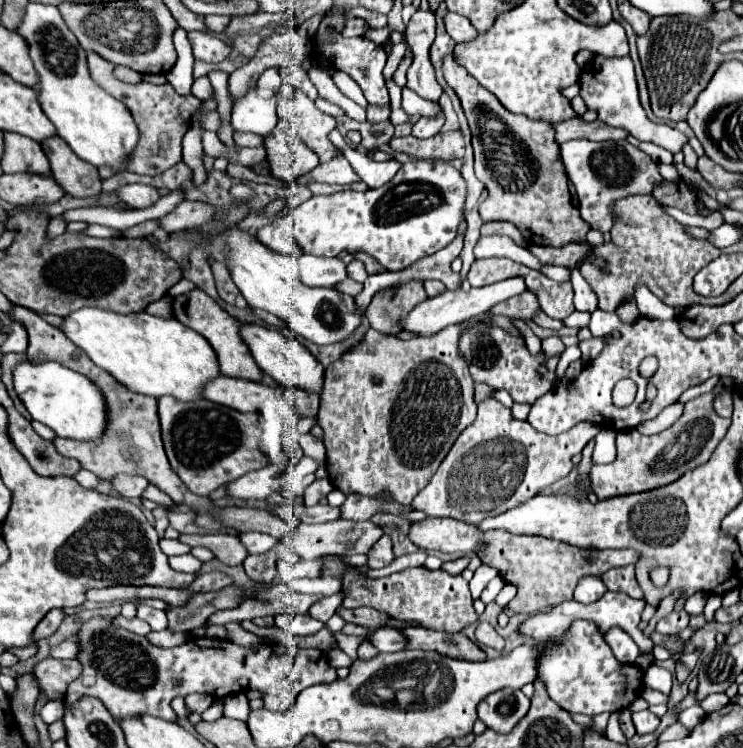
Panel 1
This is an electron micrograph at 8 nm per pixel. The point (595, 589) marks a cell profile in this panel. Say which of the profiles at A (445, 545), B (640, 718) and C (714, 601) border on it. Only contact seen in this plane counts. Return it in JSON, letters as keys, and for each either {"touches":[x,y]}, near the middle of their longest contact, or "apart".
{"A":{"touches":[580,578]},"B":"apart","C":"apart"}

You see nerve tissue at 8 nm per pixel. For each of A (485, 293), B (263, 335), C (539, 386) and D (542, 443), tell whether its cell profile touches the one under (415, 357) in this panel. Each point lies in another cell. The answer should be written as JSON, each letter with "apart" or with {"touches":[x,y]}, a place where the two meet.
{"A":{"touches":[451,325]},"B":{"touches":[323,382]},"C":{"touches":[462,353]},"D":{"touches":[447,453]}}

